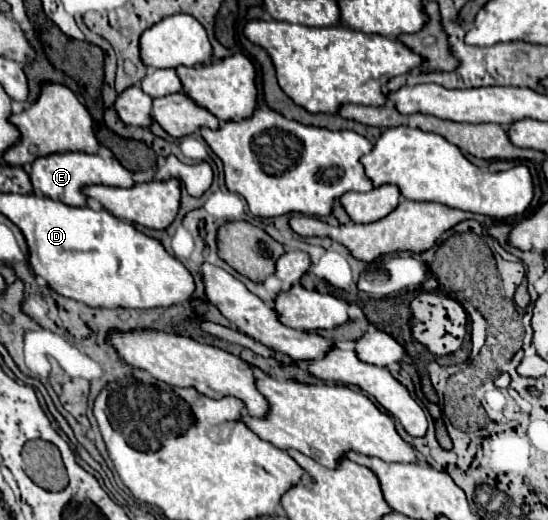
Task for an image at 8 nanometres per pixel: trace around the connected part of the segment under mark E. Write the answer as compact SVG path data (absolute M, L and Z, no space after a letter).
M56 153L56 155L40 157L32 163L30 179L36 193L42 193L54 201L62 201L72 207L86 205L88 197L82 193L82 189L88 185L110 185L110 187L136 185L132 173L126 167L122 167L116 157L102 157L102 155L88 155L88 153Z

